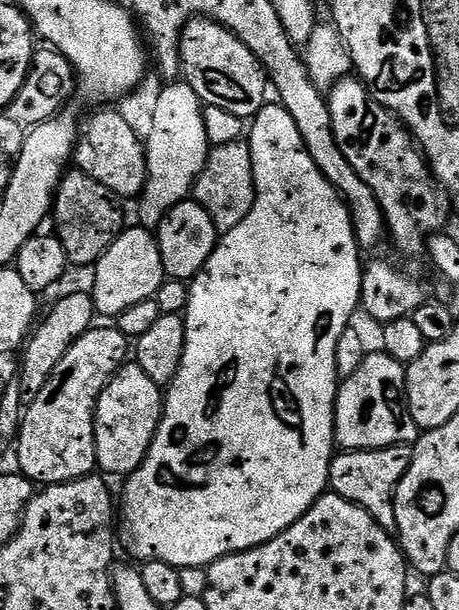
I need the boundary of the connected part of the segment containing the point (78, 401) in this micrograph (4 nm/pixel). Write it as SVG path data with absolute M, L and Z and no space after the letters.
M101 324L84 332L64 352L64 360L56 364L56 372L52 372L48 384L25 407L22 427L18 430L17 469L31 482L71 482L95 473L98 457L94 446L94 413L107 384L126 365L131 354L131 339L125 338L113 325Z

